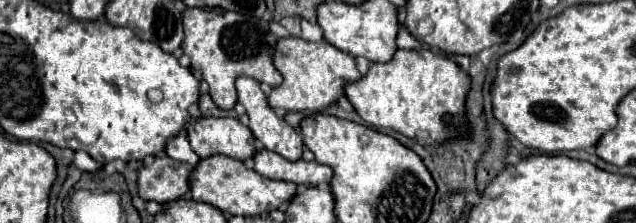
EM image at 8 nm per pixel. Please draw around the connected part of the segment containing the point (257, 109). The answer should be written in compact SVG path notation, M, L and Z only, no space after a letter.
M240 77L236 81L236 89L238 103L246 107L246 115L250 117L250 129L254 137L268 151L280 153L288 161L302 159L304 141L300 133L296 133L282 117L274 113L262 91L262 85L250 77Z

